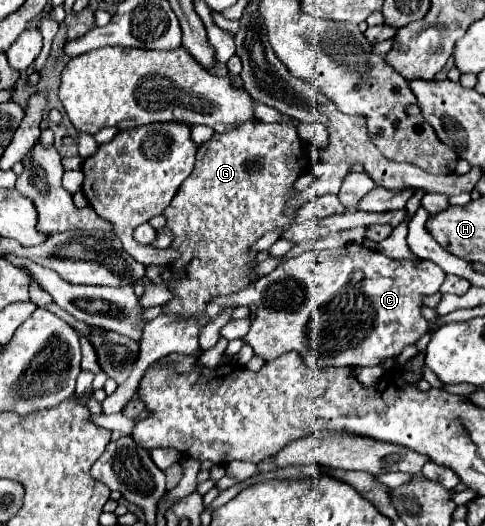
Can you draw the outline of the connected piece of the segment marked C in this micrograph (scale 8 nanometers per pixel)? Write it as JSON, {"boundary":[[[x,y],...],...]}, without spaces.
{"boundary":[[[348,246],[348,254],[332,254],[330,250],[310,250],[296,258],[290,258],[276,266],[268,276],[258,278],[258,282],[226,296],[216,296],[208,306],[202,318],[184,318],[176,314],[166,314],[150,320],[146,324],[146,334],[140,342],[140,356],[138,366],[134,366],[130,378],[118,386],[116,394],[106,398],[102,404],[104,414],[114,414],[124,408],[124,404],[130,400],[130,394],[134,394],[138,382],[142,380],[146,368],[156,362],[160,356],[166,356],[170,352],[198,352],[198,334],[200,328],[218,318],[226,308],[236,306],[250,306],[250,330],[242,338],[248,346],[252,346],[254,354],[260,356],[264,362],[270,362],[286,352],[298,352],[302,360],[316,370],[326,370],[330,366],[380,366],[388,358],[396,358],[406,346],[416,344],[426,332],[428,322],[422,316],[422,298],[428,294],[436,294],[440,284],[444,282],[446,272],[434,264],[432,260],[392,260],[384,256],[378,250],[372,250],[368,246]]]}

